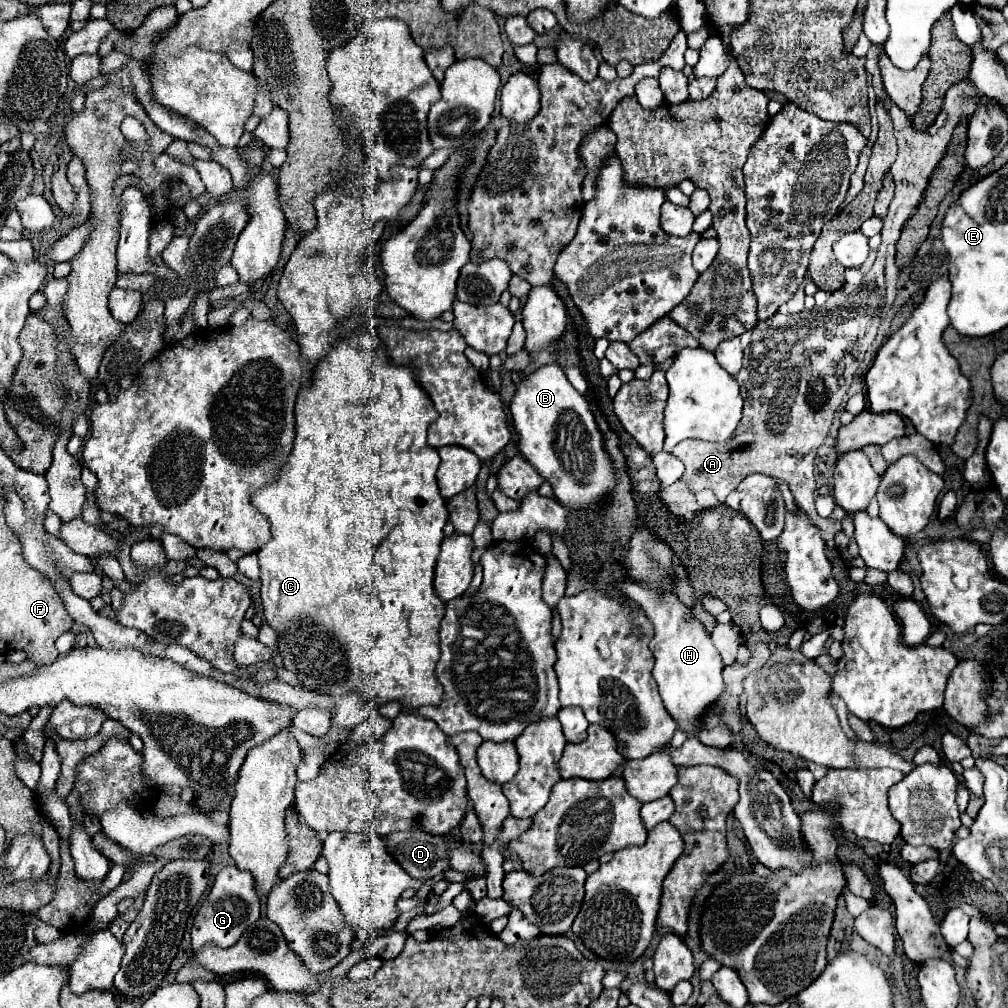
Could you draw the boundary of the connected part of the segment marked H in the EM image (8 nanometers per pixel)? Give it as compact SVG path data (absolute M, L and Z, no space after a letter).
M629 582L619 586L622 592L640 604L642 612L652 622L654 628L654 636L650 640L650 650L654 654L652 676L660 688L664 708L670 712L670 716L674 716L674 720L682 730L686 730L690 736L696 736L700 728L700 716L710 704L716 702L716 698L724 690L722 682L724 664L710 640L710 634L706 632L704 624L694 618L690 608L672 590L660 592L660 588L649 588Z

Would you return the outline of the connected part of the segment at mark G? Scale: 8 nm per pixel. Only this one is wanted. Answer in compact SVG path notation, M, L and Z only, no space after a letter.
M226 866L220 870L220 874L214 880L214 886L206 900L202 902L194 926L192 926L192 950L198 952L206 944L214 944L218 948L230 948L238 942L242 932L252 926L256 920L260 920L260 902L256 892L252 890L252 876L250 872L238 870L236 866Z

